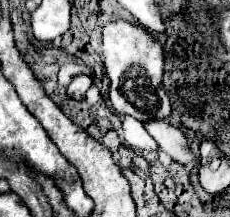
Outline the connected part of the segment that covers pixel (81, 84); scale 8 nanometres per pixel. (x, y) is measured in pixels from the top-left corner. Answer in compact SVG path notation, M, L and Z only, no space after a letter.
M86 74L76 76L76 78L70 82L70 86L68 86L68 96L74 98L74 100L84 100L84 94L86 94L86 90L90 88L90 84L92 84L92 78L90 78L90 76L86 76Z

